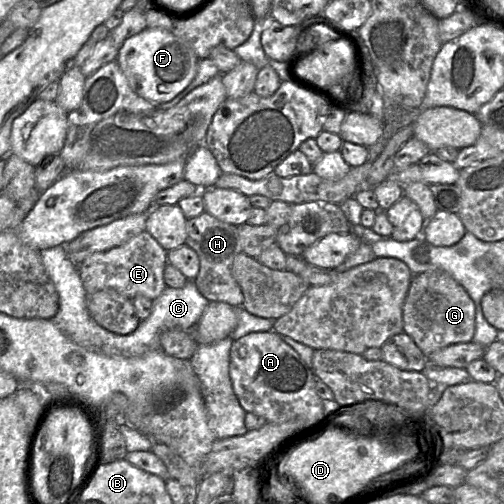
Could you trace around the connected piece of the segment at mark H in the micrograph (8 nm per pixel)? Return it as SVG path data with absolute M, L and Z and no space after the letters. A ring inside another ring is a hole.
M203 212L187 220L186 245L192 248L199 257L199 272L193 280L199 292L209 302L217 301L234 307L242 306L244 296L231 271L235 257L242 253L238 239L238 226L222 222L209 213Z

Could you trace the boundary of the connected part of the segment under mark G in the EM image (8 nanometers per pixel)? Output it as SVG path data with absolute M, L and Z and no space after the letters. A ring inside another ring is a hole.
M431 270L414 275L403 304L403 332L429 357L453 344L471 342L475 334L475 303L447 272Z

